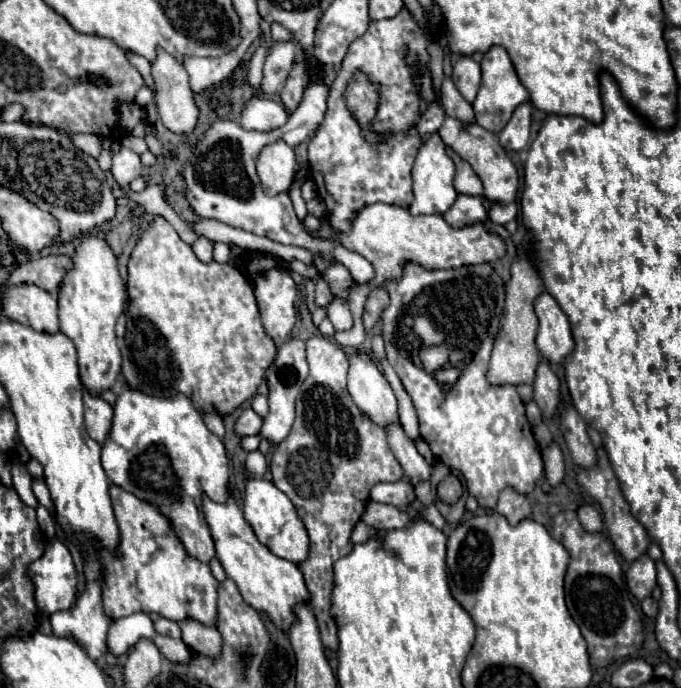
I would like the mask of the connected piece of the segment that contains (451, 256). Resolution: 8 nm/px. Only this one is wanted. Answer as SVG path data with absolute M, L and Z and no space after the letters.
M370 204L356 212L352 228L348 232L336 232L340 244L360 256L364 256L376 270L376 284L384 280L398 280L406 262L416 262L428 270L460 268L468 264L492 262L506 254L506 244L484 230L484 224L468 228L452 228L440 214L412 216L408 208L392 204Z

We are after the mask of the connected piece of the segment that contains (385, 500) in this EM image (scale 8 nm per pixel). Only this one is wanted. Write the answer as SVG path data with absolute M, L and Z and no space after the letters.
M394 482L394 484L374 484L370 490L370 498L382 504L394 504L400 510L408 510L414 500L414 490L410 482Z

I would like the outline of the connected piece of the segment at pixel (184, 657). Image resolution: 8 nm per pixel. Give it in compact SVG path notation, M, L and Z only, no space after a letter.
M156 636L156 644L160 644L160 652L170 662L188 662L190 660L190 650L182 640L168 640L166 636Z

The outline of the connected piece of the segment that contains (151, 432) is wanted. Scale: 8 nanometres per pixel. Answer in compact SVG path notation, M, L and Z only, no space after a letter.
M122 384L114 404L110 434L102 444L102 468L112 484L120 484L124 490L160 508L174 522L174 530L190 556L202 562L210 562L216 556L200 508L200 494L206 492L214 502L226 500L228 456L222 440L206 428L200 412L184 394L154 398Z

